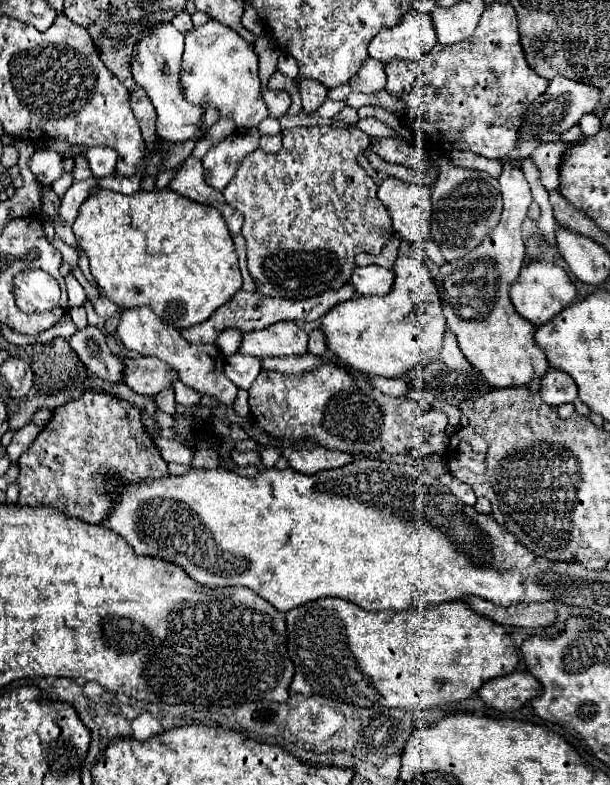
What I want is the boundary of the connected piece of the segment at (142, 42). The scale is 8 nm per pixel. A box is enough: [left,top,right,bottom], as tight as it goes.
[131,23,203,143]

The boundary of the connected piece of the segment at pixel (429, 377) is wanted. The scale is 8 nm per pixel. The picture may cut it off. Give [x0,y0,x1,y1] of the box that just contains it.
[405,329,489,405]

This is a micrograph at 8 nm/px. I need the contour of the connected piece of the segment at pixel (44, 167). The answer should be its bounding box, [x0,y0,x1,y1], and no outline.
[29,149,65,185]

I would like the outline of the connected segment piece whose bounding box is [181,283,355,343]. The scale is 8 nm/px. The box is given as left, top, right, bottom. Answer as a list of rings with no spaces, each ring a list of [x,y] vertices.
[[[347,283],[345,287],[337,289],[337,291],[327,291],[323,295],[315,295],[309,299],[275,299],[275,297],[267,297],[267,295],[259,295],[259,291],[255,293],[247,293],[247,291],[237,291],[225,305],[221,305],[207,321],[183,329],[181,335],[189,341],[189,343],[215,343],[217,337],[227,331],[227,329],[239,329],[239,331],[255,331],[255,329],[265,329],[277,321],[317,321],[319,317],[323,317],[323,313],[327,313],[331,307],[335,307],[337,303],[343,303],[347,299],[351,299],[355,295],[353,287]]]

